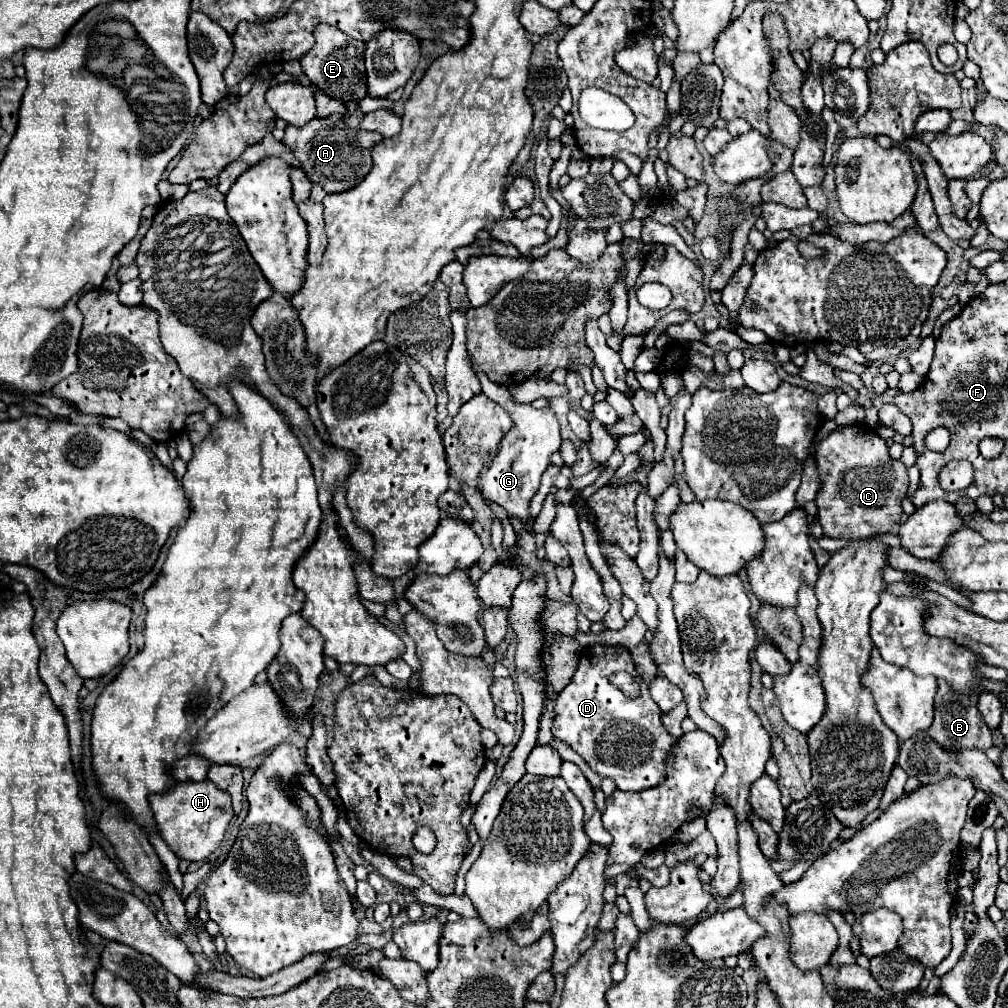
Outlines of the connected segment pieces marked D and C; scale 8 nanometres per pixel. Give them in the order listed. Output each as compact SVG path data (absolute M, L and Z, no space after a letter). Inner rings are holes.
M591 646L581 652L575 676L557 696L553 736L583 756L601 778L611 778L619 790L637 792L667 780L667 766L673 760L671 750L677 744L677 738L663 728L661 710L649 696L647 684L637 676L629 650L613 650L613 646ZM619 670L629 672L639 682L639 698L625 698L619 688L611 686L609 676Z
M867 424L837 426L819 444L815 460L821 478L815 504L819 524L827 538L855 542L897 528L903 514L901 500L909 488L907 466L889 456L889 446L875 430L867 428Z

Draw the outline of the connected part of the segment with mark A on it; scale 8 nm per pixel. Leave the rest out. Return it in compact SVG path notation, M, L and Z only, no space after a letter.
M359 100L347 104L347 114L331 114L327 118L313 118L309 124L297 128L287 126L283 144L295 154L301 162L301 170L307 174L311 184L321 186L327 194L347 192L355 188L371 170L371 150L377 146L383 136L379 132L363 132L361 130L363 112L359 110Z

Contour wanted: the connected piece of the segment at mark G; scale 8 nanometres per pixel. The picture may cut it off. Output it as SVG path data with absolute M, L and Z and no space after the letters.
M481 368L475 370L475 374L481 383L482 392L497 404L501 404L513 418L513 428L507 432L507 436L501 440L497 456L491 460L491 466L487 472L479 478L481 496L485 504L497 504L507 512L507 518L519 518L529 534L533 534L535 518L531 518L531 498L539 490L541 474L551 464L551 454L559 450L561 446L561 434L559 434L559 422L555 414L547 410L537 410L533 406L515 404L513 396L507 388L491 382Z

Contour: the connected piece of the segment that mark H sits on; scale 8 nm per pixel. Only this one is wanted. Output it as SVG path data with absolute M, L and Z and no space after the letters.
M211 780L203 782L179 782L167 794L151 794L149 804L161 832L161 838L175 852L177 858L189 862L205 860L223 840L223 834L233 818L231 796L219 790Z

